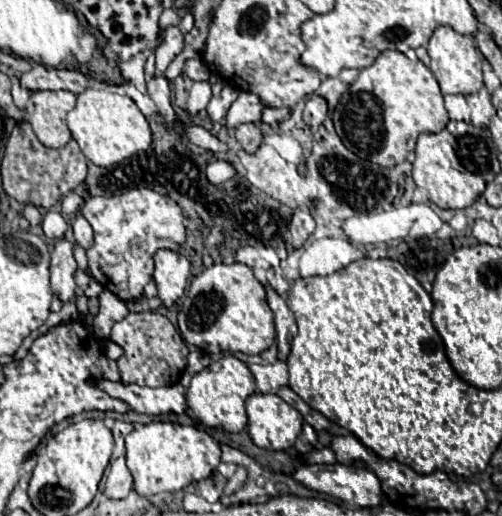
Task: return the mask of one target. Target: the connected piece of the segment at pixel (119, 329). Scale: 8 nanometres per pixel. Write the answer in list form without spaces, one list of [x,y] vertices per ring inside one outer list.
[[[140,311],[128,313],[122,321],[114,323],[110,339],[124,349],[122,357],[116,361],[120,369],[120,377],[126,383],[146,385],[146,387],[164,387],[176,385],[186,369],[188,347],[182,341],[176,327],[160,313],[154,311]]]

